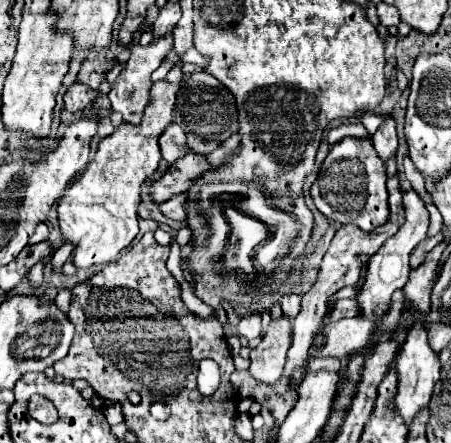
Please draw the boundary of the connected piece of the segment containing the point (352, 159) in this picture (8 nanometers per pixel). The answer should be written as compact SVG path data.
M344 138L338 144L334 144L310 192L316 208L334 222L356 224L364 232L372 232L374 228L386 224L386 216L388 216L386 168L382 160L374 156L374 148L370 140Z

